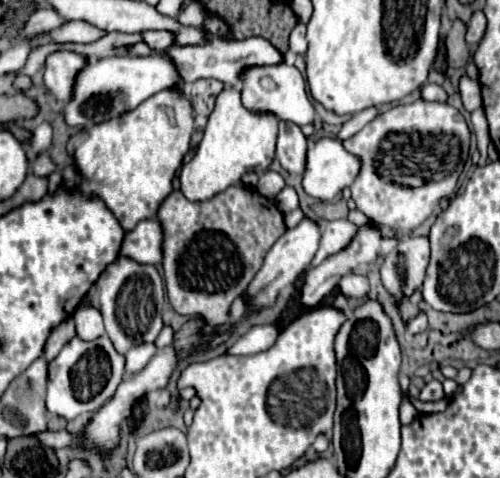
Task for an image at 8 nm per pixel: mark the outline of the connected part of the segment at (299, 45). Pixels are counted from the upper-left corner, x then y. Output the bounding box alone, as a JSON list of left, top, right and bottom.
[290,24,306,54]

